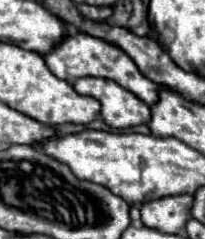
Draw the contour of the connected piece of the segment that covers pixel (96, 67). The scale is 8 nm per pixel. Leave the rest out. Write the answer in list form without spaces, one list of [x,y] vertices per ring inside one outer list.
[[[83,31],[67,33],[65,39],[63,39],[53,51],[49,51],[49,53],[43,55],[43,59],[45,59],[45,65],[49,67],[49,71],[51,71],[53,75],[57,75],[59,79],[65,79],[65,81],[71,83],[71,81],[75,81],[75,79],[89,77],[89,75],[91,75],[91,77],[105,77],[105,79],[111,79],[111,81],[119,83],[119,85],[125,87],[127,91],[135,93],[135,95],[137,95],[143,103],[147,103],[149,107],[157,103],[161,89],[169,89],[169,87],[165,87],[165,85],[159,85],[159,83],[147,79],[147,77],[139,71],[137,63],[135,63],[125,51],[121,51],[121,47],[117,47],[117,45],[113,45],[113,43],[107,43],[107,41],[99,39],[99,37],[93,37],[93,35],[89,35],[89,33],[83,33]]]

